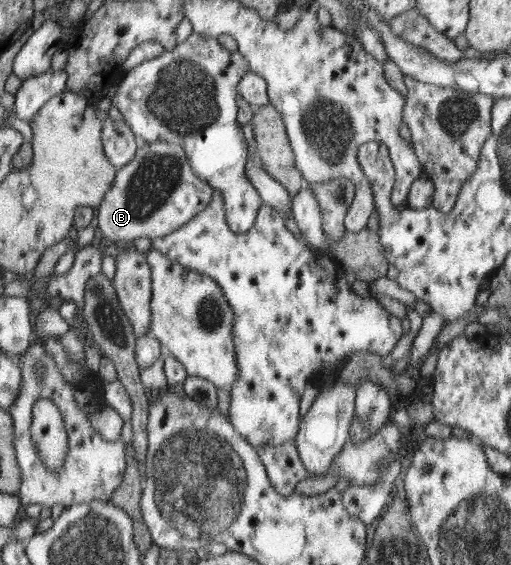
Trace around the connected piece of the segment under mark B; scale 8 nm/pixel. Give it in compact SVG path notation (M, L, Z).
M165 140L147 142L138 148L137 154L126 166L117 169L111 189L98 205L97 224L108 244L143 237L154 240L173 234L175 230L185 226L195 215L207 209L211 201L214 201L214 189L193 170L189 156L181 146Z

